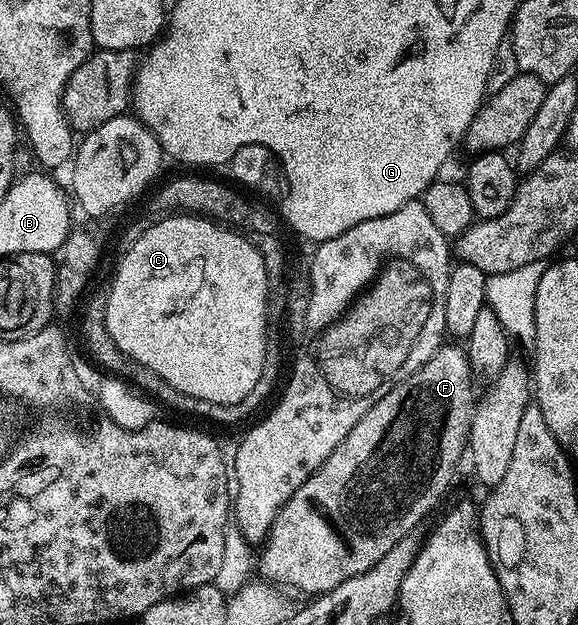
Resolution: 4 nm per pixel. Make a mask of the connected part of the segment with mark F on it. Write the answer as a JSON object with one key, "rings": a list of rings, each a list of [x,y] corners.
{"rings":[[[448,344],[438,348],[436,354],[427,363],[419,366],[419,370],[415,370],[407,379],[396,384],[387,394],[383,394],[383,398],[379,398],[379,402],[375,402],[375,406],[371,406],[371,410],[367,410],[367,414],[363,414],[363,418],[359,418],[359,422],[355,422],[351,434],[347,434],[343,438],[343,442],[339,442],[339,446],[335,446],[331,458],[327,458],[323,462],[323,466],[319,466],[319,470],[315,470],[315,474],[308,476],[303,482],[303,486],[299,486],[299,490],[295,490],[295,494],[291,494],[291,498],[287,498],[287,502],[279,510],[275,522],[269,527],[268,536],[260,545],[261,557],[258,555],[255,560],[255,568],[257,572],[261,571],[260,579],[262,581],[274,586],[286,584],[287,587],[294,588],[297,592],[306,592],[306,597],[309,598],[316,597],[322,592],[330,592],[341,582],[347,582],[349,578],[362,576],[364,572],[371,570],[371,566],[375,566],[375,562],[379,562],[379,558],[383,558],[383,554],[387,554],[387,550],[391,550],[391,546],[395,546],[395,542],[414,533],[417,530],[415,528],[420,526],[421,519],[444,498],[445,491],[448,490],[449,483],[453,480],[453,471],[456,470],[457,463],[463,460],[466,455],[469,423],[473,420],[475,407],[475,396],[473,400],[475,369],[469,364],[468,351],[464,347],[456,348],[455,345]]]}

